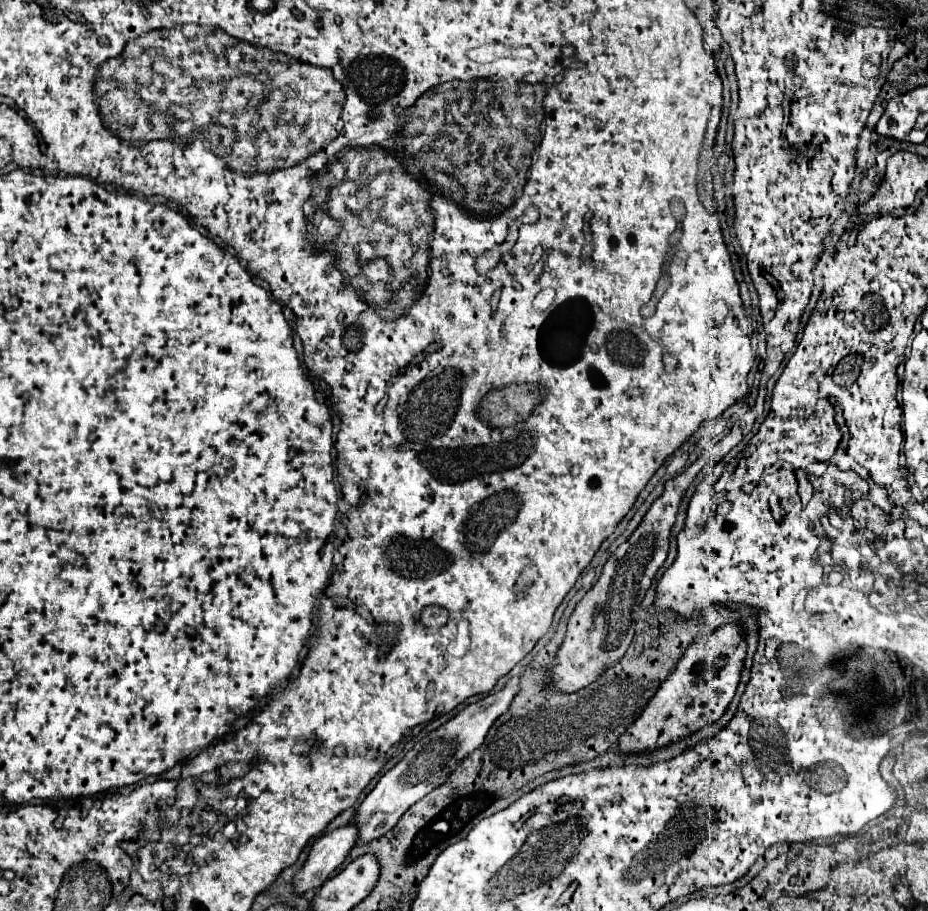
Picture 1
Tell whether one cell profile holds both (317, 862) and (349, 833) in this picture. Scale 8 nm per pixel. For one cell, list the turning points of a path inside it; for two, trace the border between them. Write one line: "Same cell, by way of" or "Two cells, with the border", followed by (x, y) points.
Same cell, by way of (319, 858)

